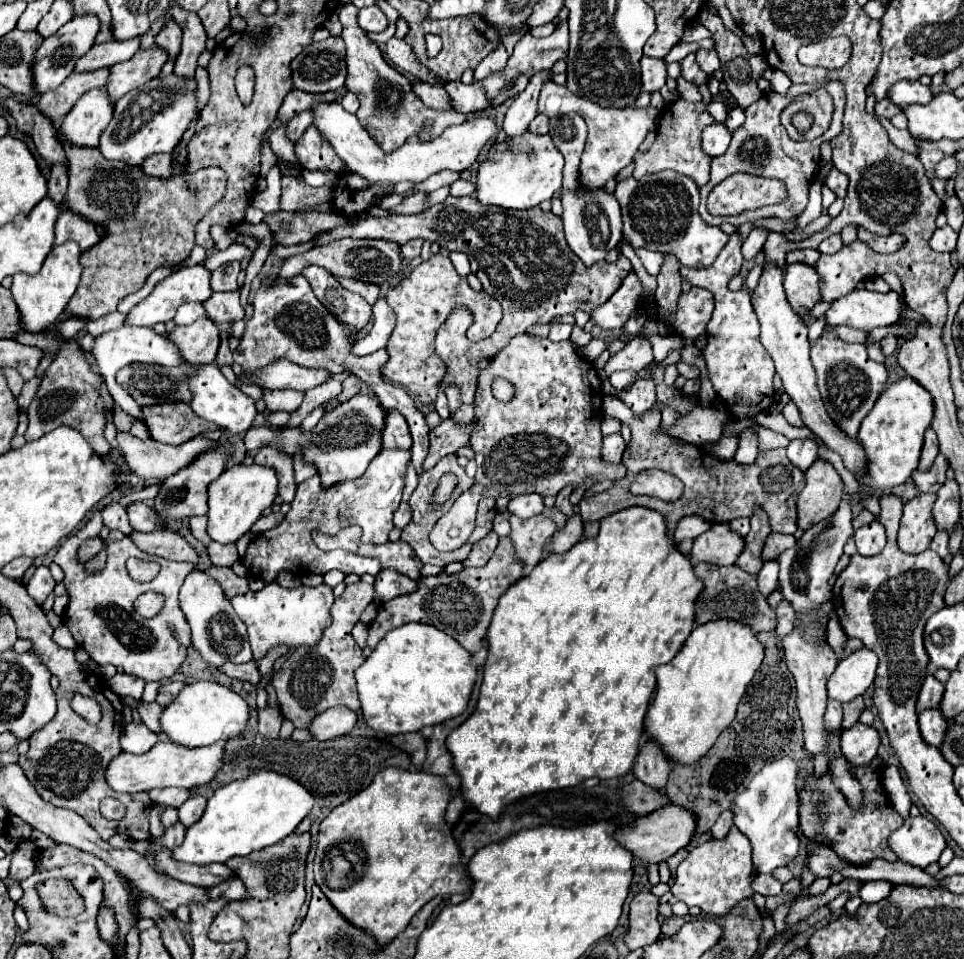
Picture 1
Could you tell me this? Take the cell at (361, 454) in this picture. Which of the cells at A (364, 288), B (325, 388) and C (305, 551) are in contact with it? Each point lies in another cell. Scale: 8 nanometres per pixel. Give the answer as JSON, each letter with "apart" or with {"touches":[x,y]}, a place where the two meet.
{"A":"apart","B":{"touches":[293,426]},"C":{"touches":[345,481]}}

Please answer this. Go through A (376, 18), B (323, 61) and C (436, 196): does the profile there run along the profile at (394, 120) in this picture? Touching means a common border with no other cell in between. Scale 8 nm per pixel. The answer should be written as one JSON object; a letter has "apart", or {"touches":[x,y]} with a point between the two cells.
{"A":{"touches":[357,22]},"B":{"touches":[345,60]},"C":"apart"}

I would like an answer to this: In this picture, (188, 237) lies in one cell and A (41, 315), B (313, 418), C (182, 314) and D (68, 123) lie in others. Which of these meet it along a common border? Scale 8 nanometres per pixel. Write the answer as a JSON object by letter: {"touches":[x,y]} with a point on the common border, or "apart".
{"A":{"touches":[78,281]},"B":"apart","C":"apart","D":{"touches":[79,146]}}

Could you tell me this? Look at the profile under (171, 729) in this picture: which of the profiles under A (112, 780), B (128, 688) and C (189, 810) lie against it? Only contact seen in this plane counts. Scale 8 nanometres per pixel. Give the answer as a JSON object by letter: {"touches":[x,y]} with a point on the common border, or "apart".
{"A":{"touches":[190,747]},"B":"apart","C":"apart"}

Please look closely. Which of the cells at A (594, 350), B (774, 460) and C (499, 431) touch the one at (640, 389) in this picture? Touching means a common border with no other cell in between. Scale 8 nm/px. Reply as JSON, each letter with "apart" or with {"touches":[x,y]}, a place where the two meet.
{"A":"apart","B":{"touches":[627,406]},"C":{"touches":[601,388]}}

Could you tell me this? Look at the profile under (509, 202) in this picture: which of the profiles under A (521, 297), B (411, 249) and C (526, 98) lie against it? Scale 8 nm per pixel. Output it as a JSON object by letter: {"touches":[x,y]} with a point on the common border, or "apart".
{"A":{"touches":[502,207]},"B":"apart","C":{"touches":[517,134]}}

